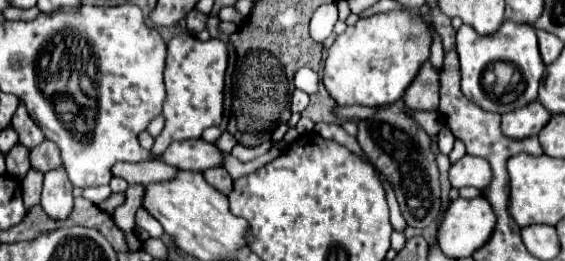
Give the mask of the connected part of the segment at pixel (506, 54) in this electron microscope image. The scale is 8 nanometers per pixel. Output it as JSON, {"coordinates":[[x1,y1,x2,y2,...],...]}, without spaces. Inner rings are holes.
{"coordinates":[[504,21,500,29,492,35,478,35,470,25,462,25,456,35,456,51,460,55,460,71,462,71,462,93,476,105,480,105,486,111,494,113,508,113,518,107,524,107,538,97,540,79,544,75,546,65,542,63,540,51,538,51,538,39,532,25,512,25,512,21],[494,63,508,63,514,67,514,73,510,77,510,83,506,85,506,91,496,93,494,89,486,87,482,83,482,73,488,65]]}

